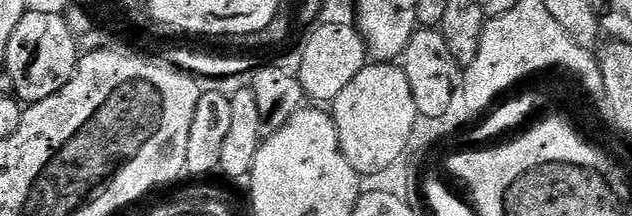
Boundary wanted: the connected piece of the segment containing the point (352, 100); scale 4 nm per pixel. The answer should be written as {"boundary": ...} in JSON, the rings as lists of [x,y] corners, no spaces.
{"boundary":[[[395,62],[368,63],[367,67],[361,70],[361,74],[357,74],[357,78],[353,78],[353,82],[349,82],[349,86],[341,90],[341,94],[337,94],[337,98],[333,101],[333,115],[341,150],[349,166],[353,166],[353,170],[357,170],[360,177],[377,174],[405,155],[414,120],[420,116],[413,100],[409,78],[406,77],[403,68]]]}

